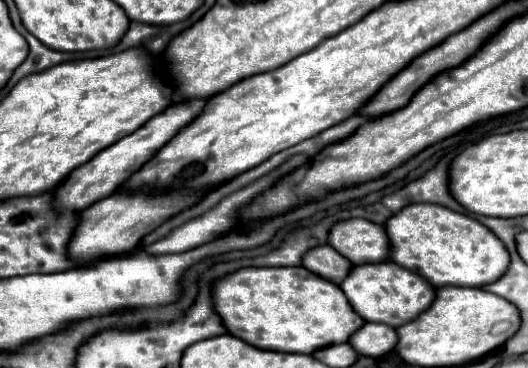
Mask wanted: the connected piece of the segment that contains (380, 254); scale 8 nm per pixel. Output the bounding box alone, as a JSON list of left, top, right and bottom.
[328,219,390,265]

